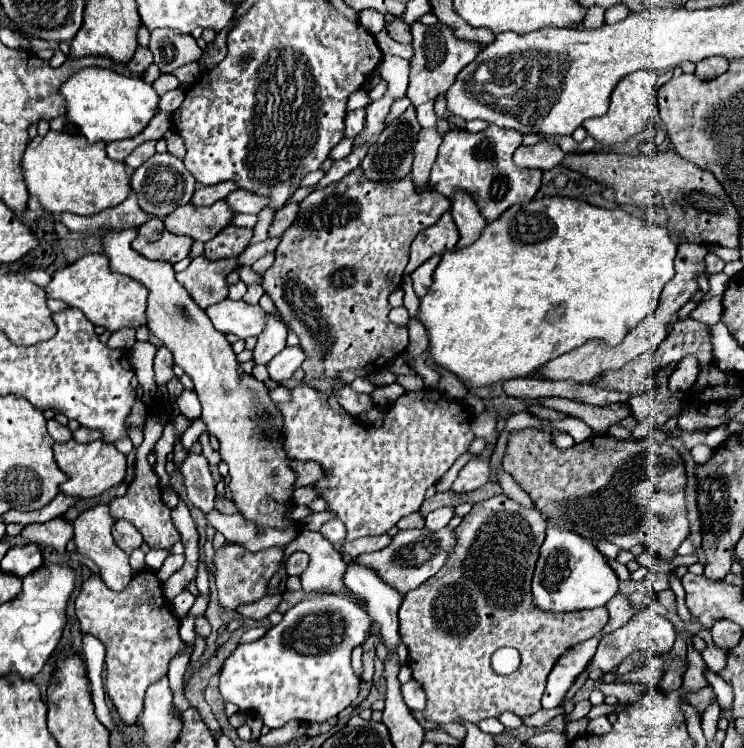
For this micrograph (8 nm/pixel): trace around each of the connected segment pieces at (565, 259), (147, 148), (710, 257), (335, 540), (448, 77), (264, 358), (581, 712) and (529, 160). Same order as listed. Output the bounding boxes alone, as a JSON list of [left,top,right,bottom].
[[420,196,678,386],[124,140,156,166],[704,252,724,276],[318,518,346,546],[408,22,478,106],[252,314,288,364],[565,700,592,721],[514,140,564,170]]

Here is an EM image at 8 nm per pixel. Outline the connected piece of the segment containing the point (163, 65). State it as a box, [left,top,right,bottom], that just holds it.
[150,28,203,74]

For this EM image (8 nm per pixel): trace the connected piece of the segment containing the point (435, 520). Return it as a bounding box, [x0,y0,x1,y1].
[426,506,454,530]

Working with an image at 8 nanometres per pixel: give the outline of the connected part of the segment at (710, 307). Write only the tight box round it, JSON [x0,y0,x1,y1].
[690,298,722,324]

